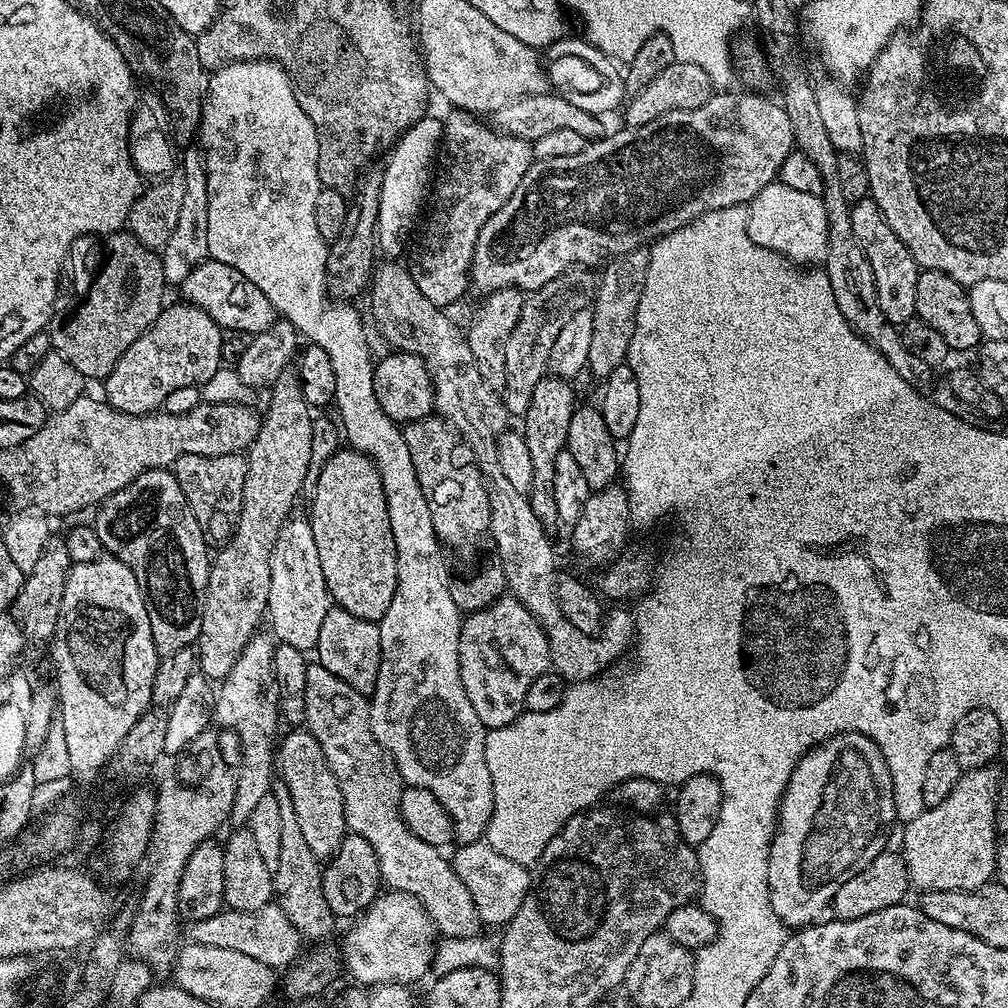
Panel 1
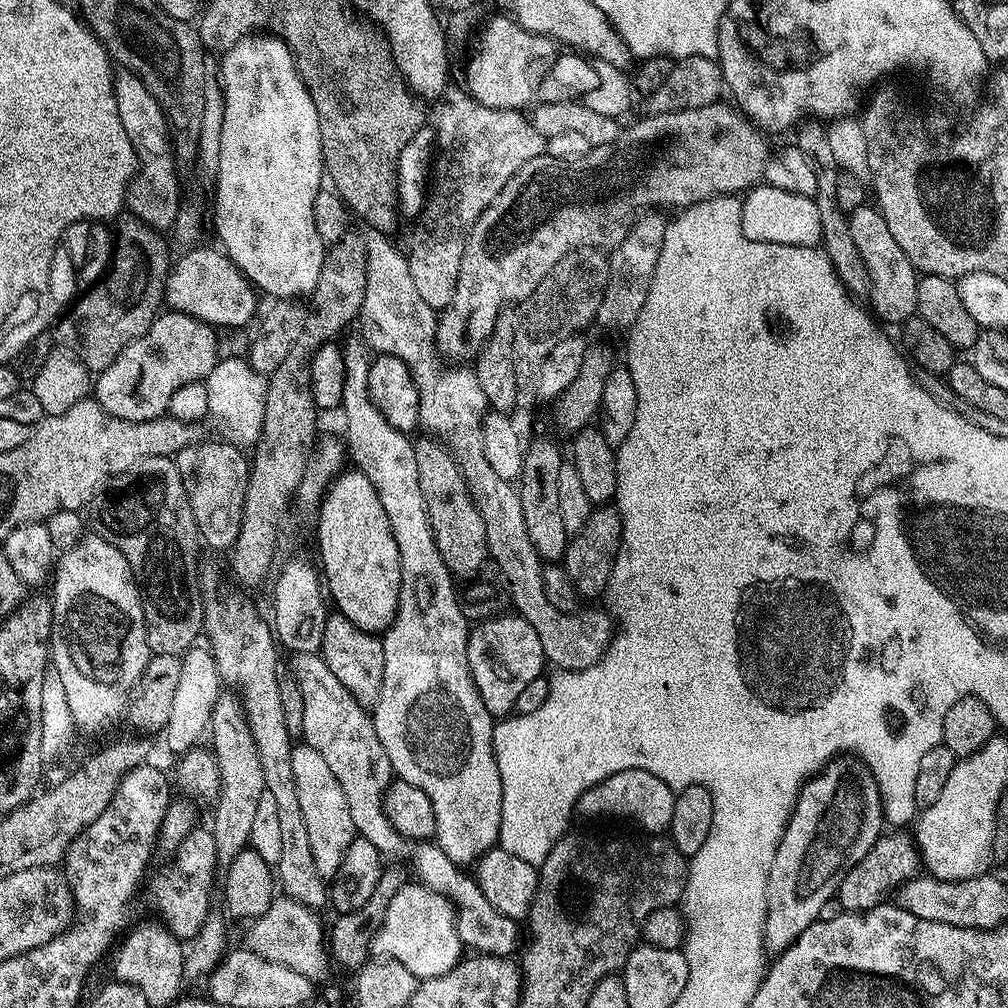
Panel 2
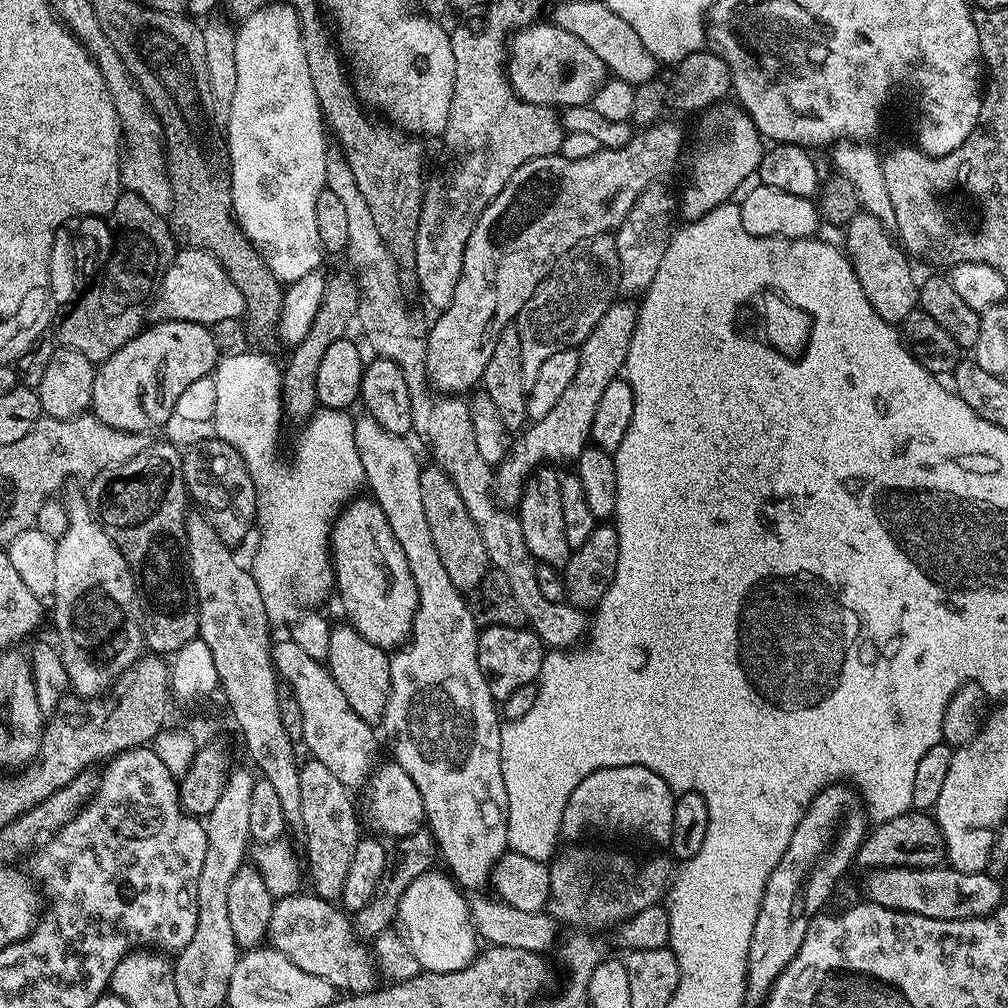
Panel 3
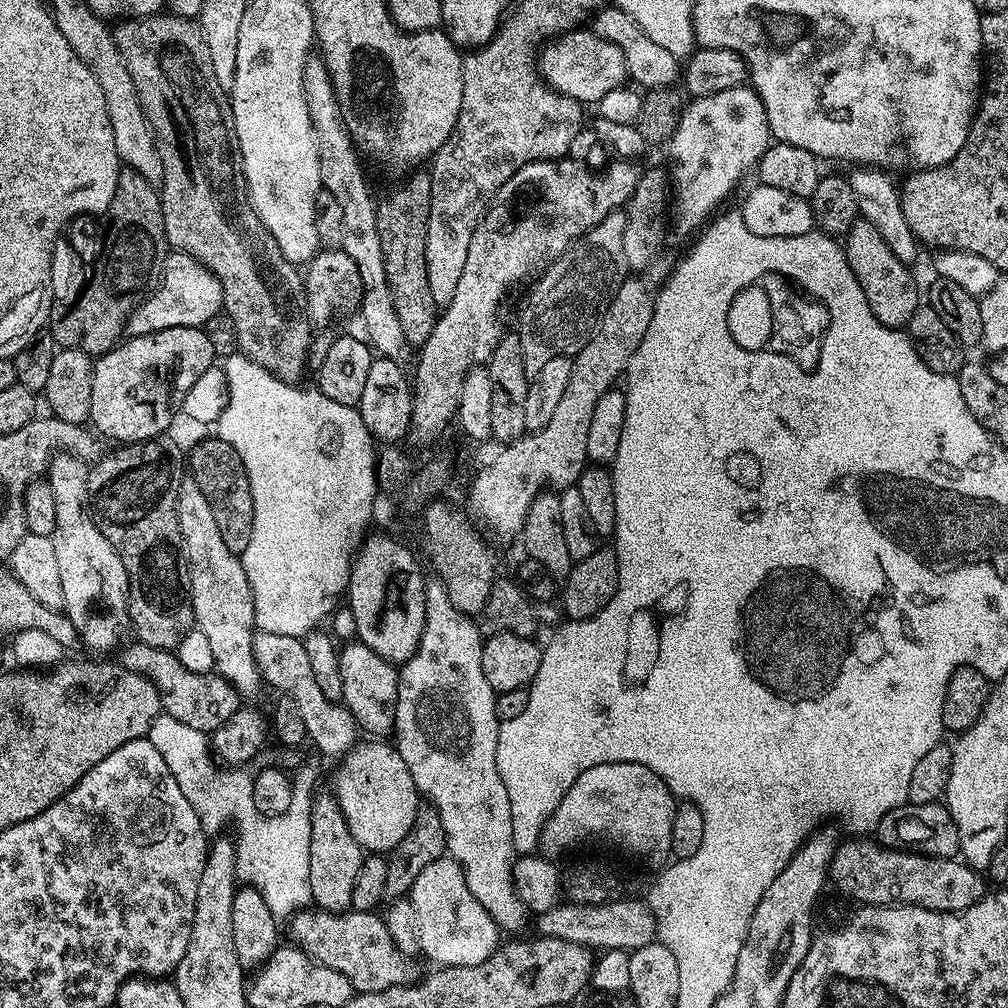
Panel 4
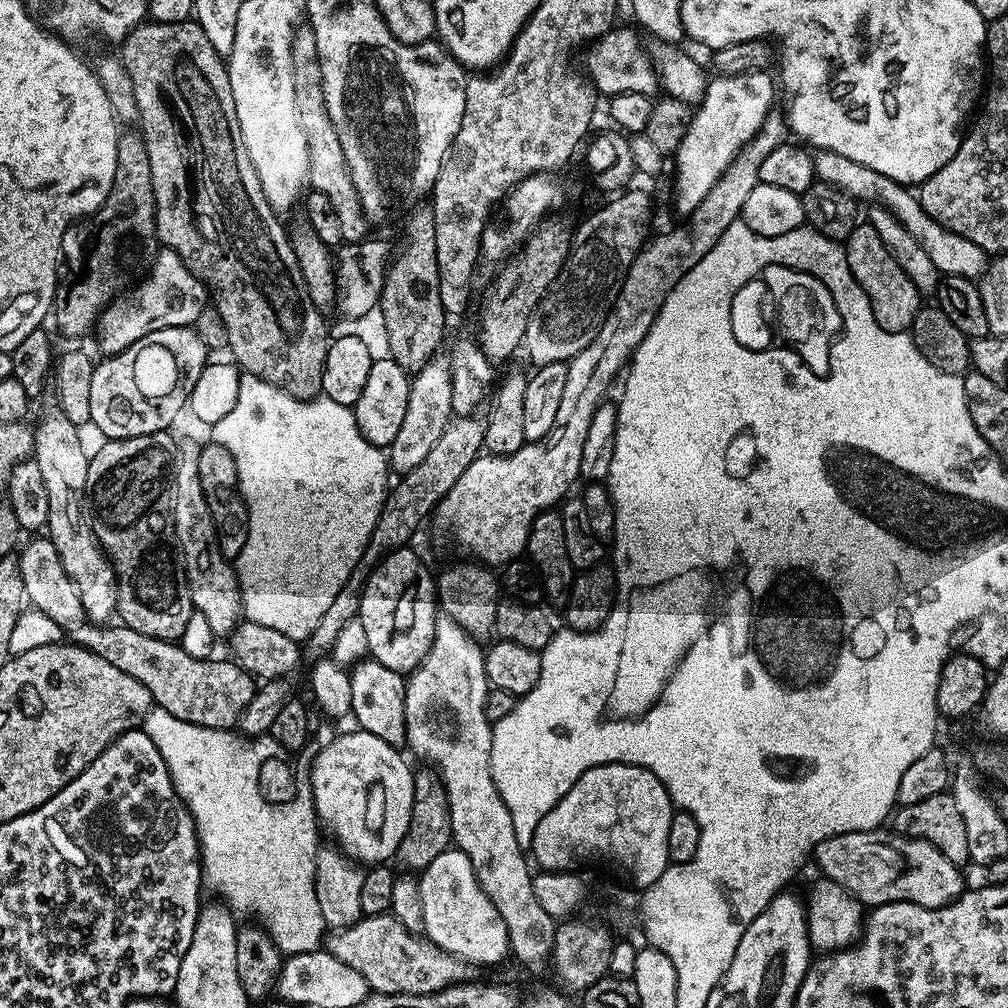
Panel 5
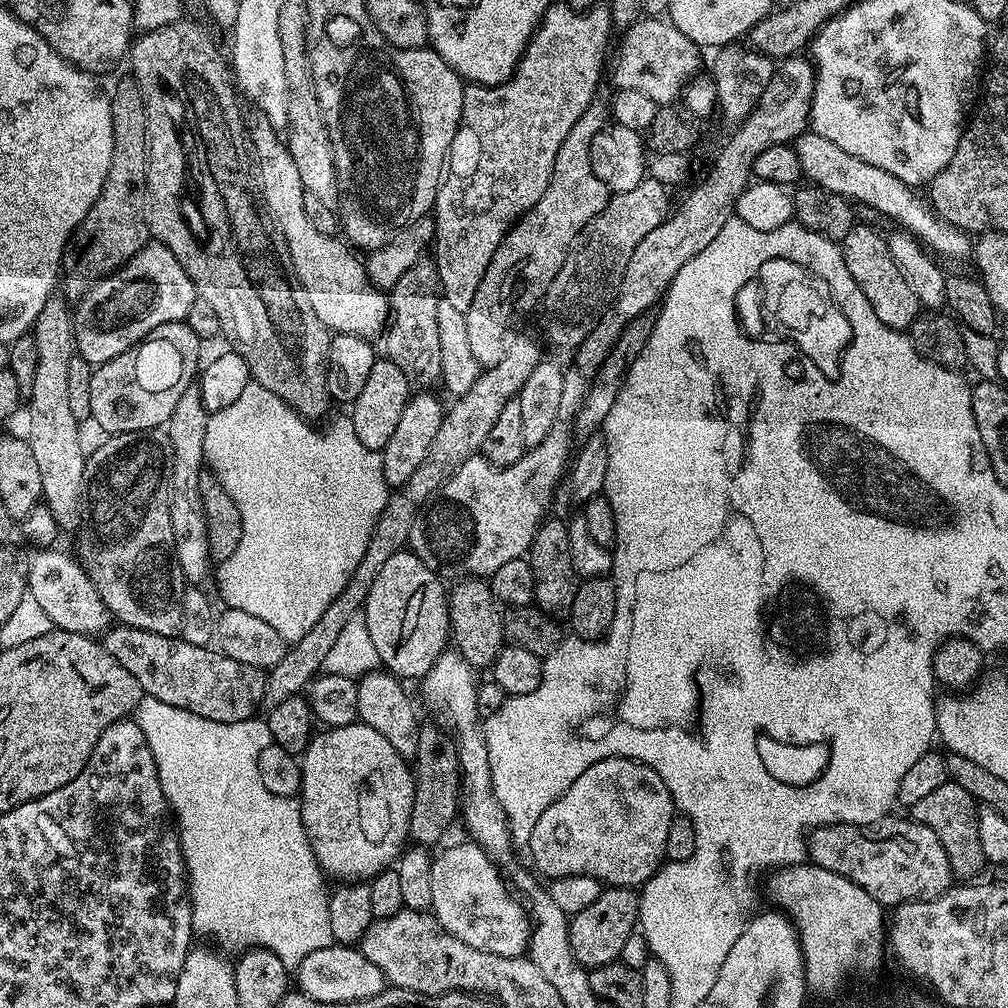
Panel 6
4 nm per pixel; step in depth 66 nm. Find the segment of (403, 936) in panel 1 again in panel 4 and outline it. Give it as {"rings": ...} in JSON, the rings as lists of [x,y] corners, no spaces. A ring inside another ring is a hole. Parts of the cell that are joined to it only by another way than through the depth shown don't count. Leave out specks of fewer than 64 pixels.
{"rings":[[[445,854],[438,858],[414,879],[410,899],[416,915],[415,939],[420,940],[421,950],[436,966],[478,966],[478,962],[486,962],[486,958],[493,956],[500,947],[501,929],[496,927],[490,914],[486,914],[478,898],[470,894],[464,869],[451,856]]]}

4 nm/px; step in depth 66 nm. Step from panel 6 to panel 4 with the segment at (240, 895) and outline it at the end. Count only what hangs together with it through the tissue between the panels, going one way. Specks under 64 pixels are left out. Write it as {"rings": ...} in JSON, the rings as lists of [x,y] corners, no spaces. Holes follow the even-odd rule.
{"rings":[[[161,714],[152,723],[146,739],[152,743],[154,750],[158,750],[158,754],[162,754],[166,766],[170,766],[174,782],[182,786],[182,794],[186,794],[190,806],[194,806],[205,833],[220,834],[231,820],[236,823],[236,875],[247,887],[256,888],[258,894],[266,898],[270,914],[274,914],[277,921],[284,922],[287,916],[309,907],[312,904],[310,834],[312,801],[317,791],[315,774],[304,772],[295,777],[290,806],[286,806],[279,816],[266,816],[258,810],[258,806],[254,806],[253,773],[246,772],[248,770],[243,767],[229,766],[223,769],[225,772],[216,772],[212,765],[214,752],[205,733]]]}

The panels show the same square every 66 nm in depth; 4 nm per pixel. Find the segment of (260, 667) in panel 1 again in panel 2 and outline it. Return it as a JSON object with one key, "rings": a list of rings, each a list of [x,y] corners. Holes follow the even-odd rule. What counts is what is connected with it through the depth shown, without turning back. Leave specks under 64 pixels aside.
{"rings":[[[222,692],[214,706],[209,724],[212,736],[212,753],[219,766],[220,790],[217,792],[216,808],[210,823],[210,831],[214,838],[217,863],[227,866],[249,845],[250,829],[255,817],[255,807],[261,794],[264,793],[265,779],[262,764],[258,759],[257,747],[254,746],[253,735],[250,734],[249,724],[244,716],[243,705],[239,697],[232,692]]]}

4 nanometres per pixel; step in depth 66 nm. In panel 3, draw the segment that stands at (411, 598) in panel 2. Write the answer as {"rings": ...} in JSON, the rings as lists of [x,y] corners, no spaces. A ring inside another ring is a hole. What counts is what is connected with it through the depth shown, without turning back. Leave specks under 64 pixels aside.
{"rings":[[[360,414],[360,417],[358,415],[355,417],[354,446],[358,448],[358,458],[362,458],[362,470],[364,471],[364,482],[367,491],[372,491],[369,492],[371,499],[375,500],[377,506],[382,510],[382,514],[386,514],[386,522],[390,522],[390,530],[394,530],[394,538],[398,538],[398,546],[402,546],[402,554],[406,554],[406,562],[410,564],[410,574],[418,592],[418,606],[416,607],[414,622],[412,623],[412,634],[408,637],[406,643],[395,649],[390,656],[390,694],[386,702],[382,729],[384,728],[385,734],[388,735],[388,744],[392,747],[391,759],[414,780],[414,785],[417,786],[422,796],[422,802],[425,804],[427,831],[431,832],[439,855],[442,858],[444,855],[444,860],[448,863],[449,869],[447,868],[447,871],[450,873],[451,879],[461,889],[472,888],[468,890],[476,890],[479,889],[476,887],[483,880],[485,882],[493,863],[504,852],[509,851],[508,799],[506,798],[506,782],[502,778],[502,758],[500,757],[502,717],[498,711],[498,702],[490,694],[490,686],[478,666],[478,658],[476,657],[478,625],[473,609],[470,607],[469,601],[468,604],[464,601],[467,600],[465,595],[460,593],[454,584],[450,582],[450,574],[446,574],[446,570],[442,567],[442,562],[438,558],[438,550],[434,550],[434,537],[430,535],[430,526],[426,526],[426,506],[422,506],[422,482],[420,481],[422,464],[416,461],[416,456],[412,453],[412,448],[407,444],[408,442],[405,437],[395,436],[386,430],[382,430],[382,426],[378,426],[378,422],[374,422],[374,418],[370,418],[367,414]]]}

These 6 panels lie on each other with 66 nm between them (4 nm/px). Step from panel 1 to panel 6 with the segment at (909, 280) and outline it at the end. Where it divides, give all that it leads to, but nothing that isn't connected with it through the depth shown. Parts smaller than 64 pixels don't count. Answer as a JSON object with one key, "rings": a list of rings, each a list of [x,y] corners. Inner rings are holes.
{"rings":[[[853,223],[850,234],[839,241],[842,254],[846,258],[846,270],[850,270],[850,278],[858,282],[858,290],[866,294],[866,302],[876,319],[884,323],[884,327],[893,330],[911,329],[916,317],[921,315],[922,307],[910,287],[906,286],[906,278],[894,264],[890,256],[887,239],[881,237],[868,224]]]}

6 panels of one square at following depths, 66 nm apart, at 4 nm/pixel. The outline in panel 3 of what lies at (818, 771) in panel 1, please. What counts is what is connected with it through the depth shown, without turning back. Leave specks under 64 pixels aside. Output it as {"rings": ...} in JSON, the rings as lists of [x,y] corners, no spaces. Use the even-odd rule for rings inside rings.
{"rings":[[[847,783],[830,784],[815,798],[804,811],[804,816],[794,830],[794,838],[790,838],[790,846],[786,846],[786,854],[774,866],[770,878],[764,887],[762,902],[756,910],[756,921],[752,927],[752,937],[748,943],[748,971],[744,986],[744,999],[749,1005],[763,1005],[776,979],[786,970],[786,966],[798,954],[798,946],[802,946],[802,938],[806,938],[808,922],[819,904],[828,900],[828,895],[836,888],[836,883],[844,876],[848,867],[853,867],[856,853],[860,851],[860,843],[870,831],[870,821],[866,815],[866,805],[855,787]]]}

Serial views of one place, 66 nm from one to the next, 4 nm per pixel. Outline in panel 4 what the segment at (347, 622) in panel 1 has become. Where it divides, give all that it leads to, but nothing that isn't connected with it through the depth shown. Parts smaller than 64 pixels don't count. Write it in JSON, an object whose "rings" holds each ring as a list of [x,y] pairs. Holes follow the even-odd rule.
{"rings":[[[348,642],[339,649],[342,672],[342,701],[349,714],[356,720],[357,729],[369,732],[369,737],[384,738],[396,727],[398,702],[398,672],[392,661],[383,660],[370,646]]]}

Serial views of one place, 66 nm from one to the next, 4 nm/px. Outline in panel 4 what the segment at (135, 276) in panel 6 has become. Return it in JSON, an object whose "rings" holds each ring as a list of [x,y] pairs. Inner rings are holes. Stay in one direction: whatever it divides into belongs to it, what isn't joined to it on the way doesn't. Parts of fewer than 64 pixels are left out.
{"rings":[[[172,250],[169,251],[158,287],[145,295],[128,315],[126,332],[129,337],[134,337],[154,334],[167,328],[204,328],[210,318],[221,315],[223,306],[222,286],[214,273],[190,254]]]}

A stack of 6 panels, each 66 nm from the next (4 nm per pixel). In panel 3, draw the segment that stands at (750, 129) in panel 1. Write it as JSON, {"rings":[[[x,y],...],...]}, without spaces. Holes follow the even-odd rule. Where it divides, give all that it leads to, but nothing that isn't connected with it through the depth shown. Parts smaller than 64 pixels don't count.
{"rings":[[[657,122],[651,124],[649,128],[639,129],[639,131],[633,135],[632,141],[626,146],[622,146],[621,148],[601,148],[599,152],[595,152],[590,158],[571,160],[559,154],[554,156],[539,156],[530,162],[526,162],[522,166],[518,166],[518,170],[514,170],[510,182],[506,182],[506,186],[502,186],[500,193],[488,203],[486,210],[478,218],[478,222],[474,226],[474,230],[466,242],[466,250],[462,258],[462,274],[458,278],[458,286],[454,286],[454,298],[451,300],[450,306],[443,309],[443,311],[437,315],[440,317],[438,317],[433,324],[431,321],[430,327],[427,329],[426,374],[428,375],[429,385],[431,385],[437,393],[464,394],[467,388],[473,387],[472,389],[475,389],[484,379],[486,362],[490,362],[490,354],[494,354],[494,346],[498,342],[502,330],[509,327],[509,325],[515,321],[516,316],[522,310],[522,306],[526,306],[530,294],[534,294],[534,290],[548,277],[549,272],[551,272],[556,263],[558,263],[575,244],[581,244],[583,240],[592,240],[596,236],[607,236],[615,233],[617,228],[622,226],[623,220],[626,218],[627,214],[629,214],[638,196],[652,184],[663,181],[665,179],[663,176],[668,176],[675,170],[676,163],[680,160],[680,151],[684,148],[684,132],[676,124],[664,123],[665,122]]]}

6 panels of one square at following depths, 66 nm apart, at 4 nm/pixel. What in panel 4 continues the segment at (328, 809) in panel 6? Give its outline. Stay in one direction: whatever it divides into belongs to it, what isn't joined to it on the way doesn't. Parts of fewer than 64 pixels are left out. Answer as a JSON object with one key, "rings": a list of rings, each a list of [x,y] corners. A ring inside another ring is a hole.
{"rings":[[[388,742],[361,743],[356,751],[343,761],[344,764],[336,772],[332,780],[331,791],[336,798],[336,805],[342,810],[346,822],[350,826],[350,834],[360,843],[360,847],[368,854],[387,854],[414,826],[416,809],[421,807],[422,800],[416,791],[416,783],[395,747]]]}

